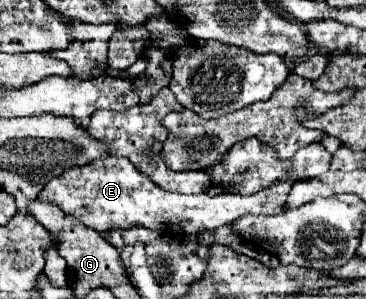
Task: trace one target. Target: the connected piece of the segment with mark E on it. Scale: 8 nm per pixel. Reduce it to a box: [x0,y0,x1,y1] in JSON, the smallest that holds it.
[38,157,294,235]

